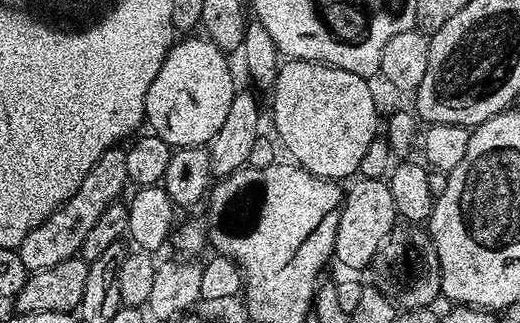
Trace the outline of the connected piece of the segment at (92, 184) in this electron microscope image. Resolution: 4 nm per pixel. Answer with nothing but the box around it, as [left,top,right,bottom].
[16,145,128,272]

